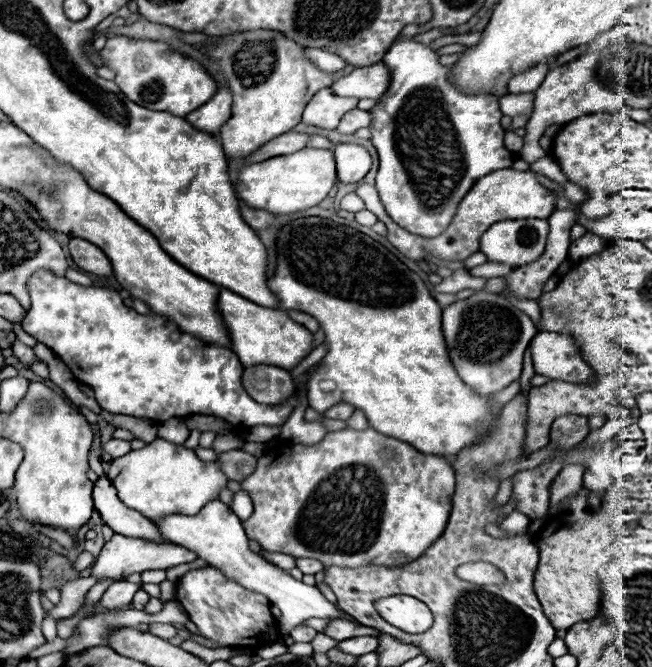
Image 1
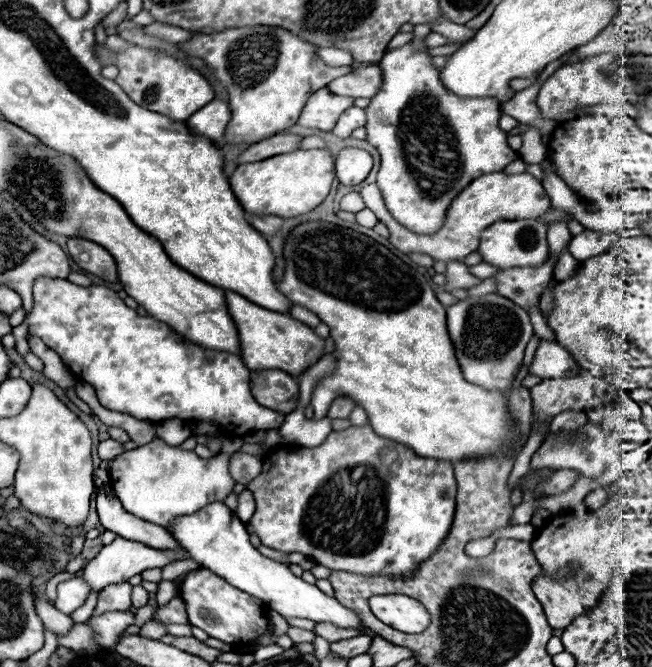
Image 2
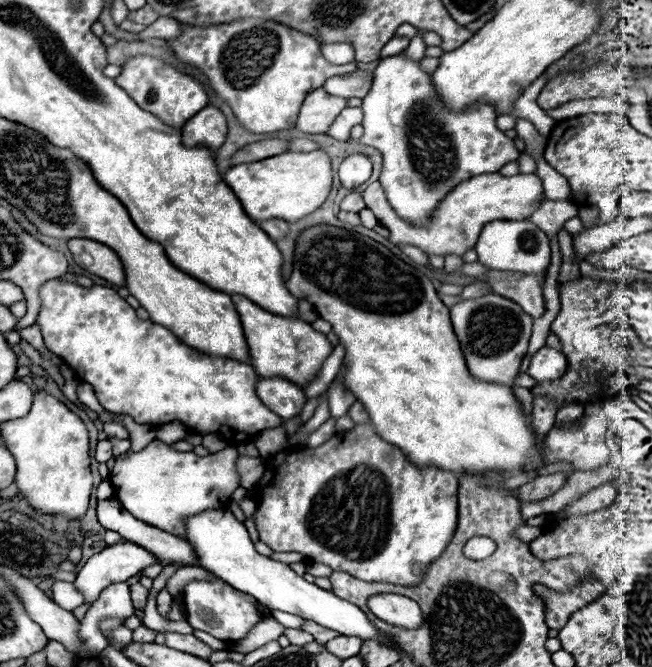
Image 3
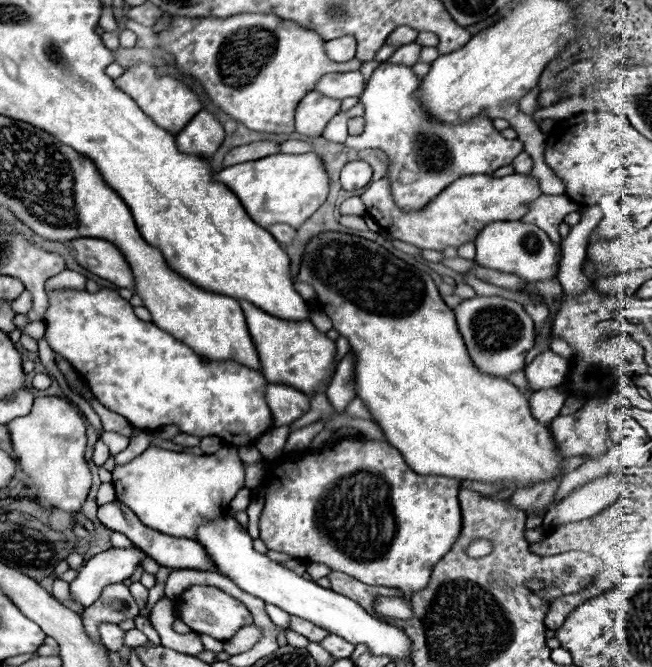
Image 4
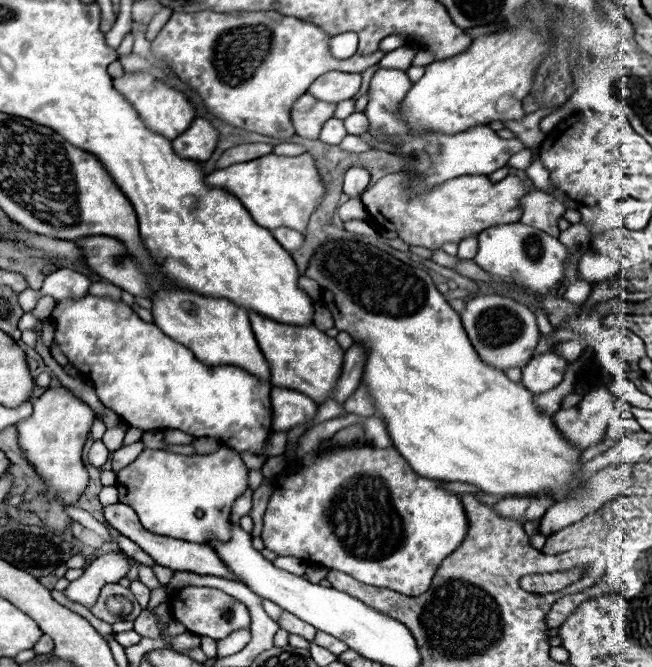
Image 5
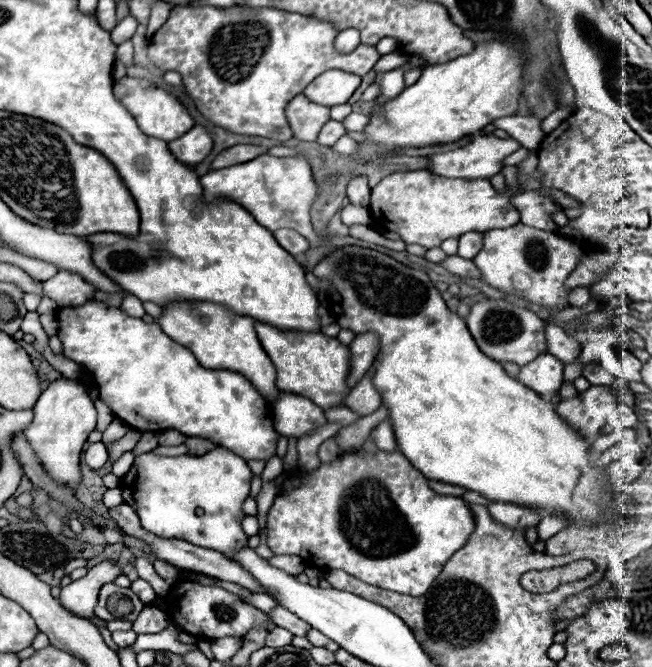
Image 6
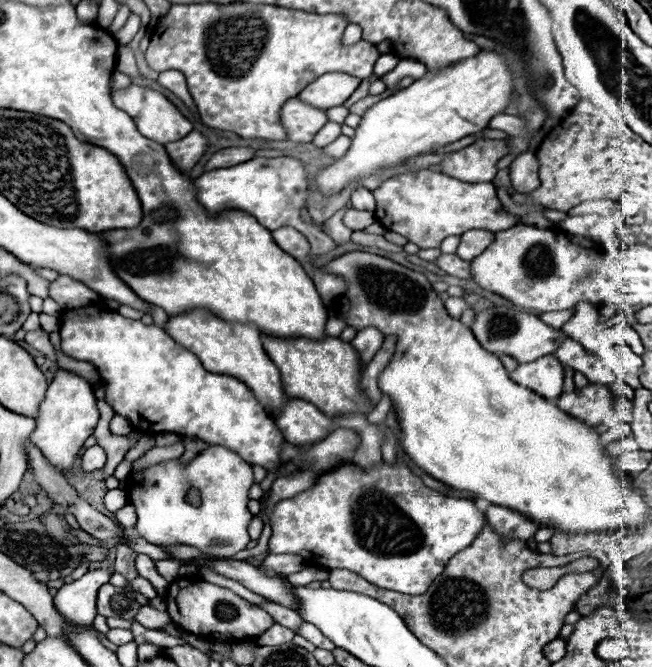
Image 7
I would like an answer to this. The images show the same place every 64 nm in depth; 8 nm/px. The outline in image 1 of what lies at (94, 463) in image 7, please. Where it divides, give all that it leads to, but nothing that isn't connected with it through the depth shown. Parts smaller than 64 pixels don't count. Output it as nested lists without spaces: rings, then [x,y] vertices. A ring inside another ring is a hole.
[[[112,438],[106,446],[102,446],[102,452],[104,452],[104,454],[110,454],[112,458],[124,456],[124,454],[128,454],[130,450],[132,450],[132,446],[130,446],[128,440],[116,440],[116,438]]]

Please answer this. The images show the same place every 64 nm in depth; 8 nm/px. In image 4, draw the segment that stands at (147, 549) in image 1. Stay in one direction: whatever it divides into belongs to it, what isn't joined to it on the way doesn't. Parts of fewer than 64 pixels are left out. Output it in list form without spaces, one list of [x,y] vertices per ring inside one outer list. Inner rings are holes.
[[[110,548],[94,554],[78,568],[78,576],[70,584],[70,592],[82,606],[92,606],[104,586],[130,578],[144,558],[146,554],[138,548]]]

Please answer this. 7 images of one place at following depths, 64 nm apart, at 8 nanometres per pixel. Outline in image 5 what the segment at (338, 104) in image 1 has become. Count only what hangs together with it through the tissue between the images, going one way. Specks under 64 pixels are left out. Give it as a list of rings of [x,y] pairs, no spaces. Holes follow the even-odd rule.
[[[304,94],[292,106],[292,122],[298,136],[316,140],[324,122],[336,112],[336,104],[316,100],[312,94]]]

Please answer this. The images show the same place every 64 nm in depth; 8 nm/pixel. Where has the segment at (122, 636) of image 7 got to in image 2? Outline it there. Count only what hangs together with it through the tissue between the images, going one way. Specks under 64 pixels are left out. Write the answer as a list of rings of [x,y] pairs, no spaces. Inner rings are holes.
[[[150,620],[150,622],[146,622],[144,626],[142,626],[142,630],[140,630],[140,636],[146,636],[146,638],[162,638],[162,636],[166,636],[168,634],[168,630],[164,628],[164,624],[160,624],[160,622],[154,622],[154,620]]]

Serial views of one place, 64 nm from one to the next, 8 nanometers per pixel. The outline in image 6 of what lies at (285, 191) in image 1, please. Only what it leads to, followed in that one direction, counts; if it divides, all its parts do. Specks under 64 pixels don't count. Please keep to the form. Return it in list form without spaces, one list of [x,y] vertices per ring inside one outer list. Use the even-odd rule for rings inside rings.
[[[264,154],[244,164],[212,170],[200,178],[200,184],[204,186],[206,200],[214,198],[234,200],[242,208],[246,208],[256,218],[258,224],[272,232],[278,228],[294,228],[296,232],[306,236],[312,246],[318,246],[322,242],[310,224],[310,208],[318,196],[318,186],[314,182],[310,164],[304,156],[276,158]]]

